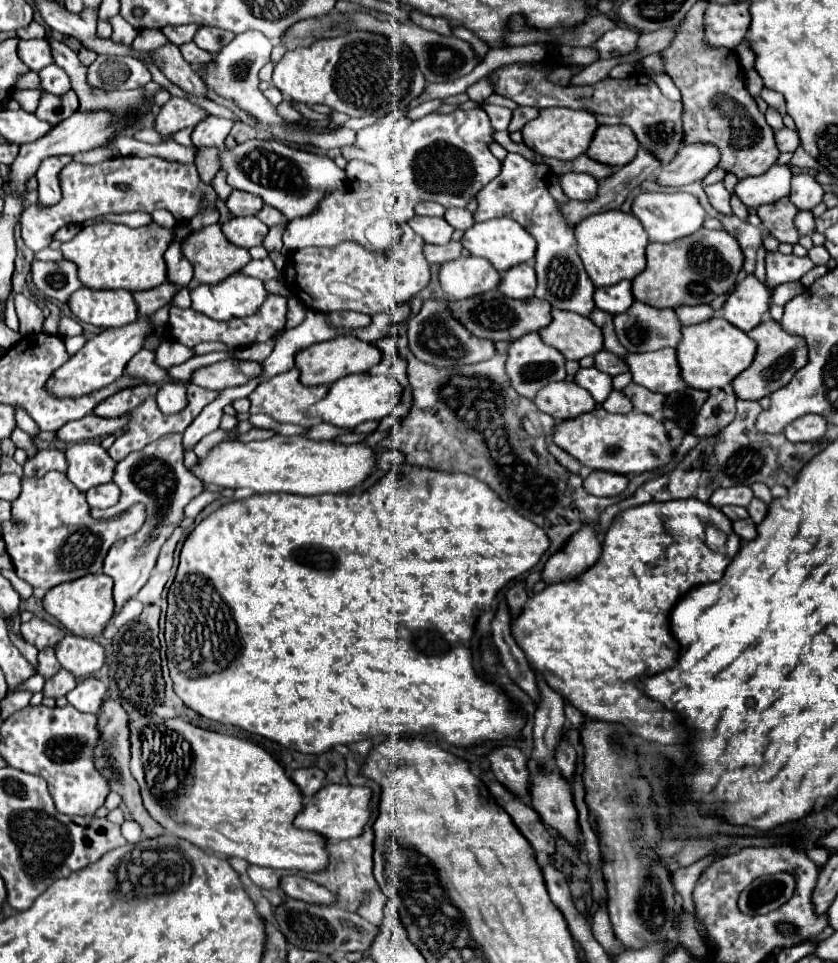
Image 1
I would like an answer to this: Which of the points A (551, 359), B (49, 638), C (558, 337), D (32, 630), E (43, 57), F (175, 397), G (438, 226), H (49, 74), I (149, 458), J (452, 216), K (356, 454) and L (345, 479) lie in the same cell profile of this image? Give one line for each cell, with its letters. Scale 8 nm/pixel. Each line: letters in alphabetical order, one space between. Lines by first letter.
A
B D
C
E
F
G
H
I
J
K L

